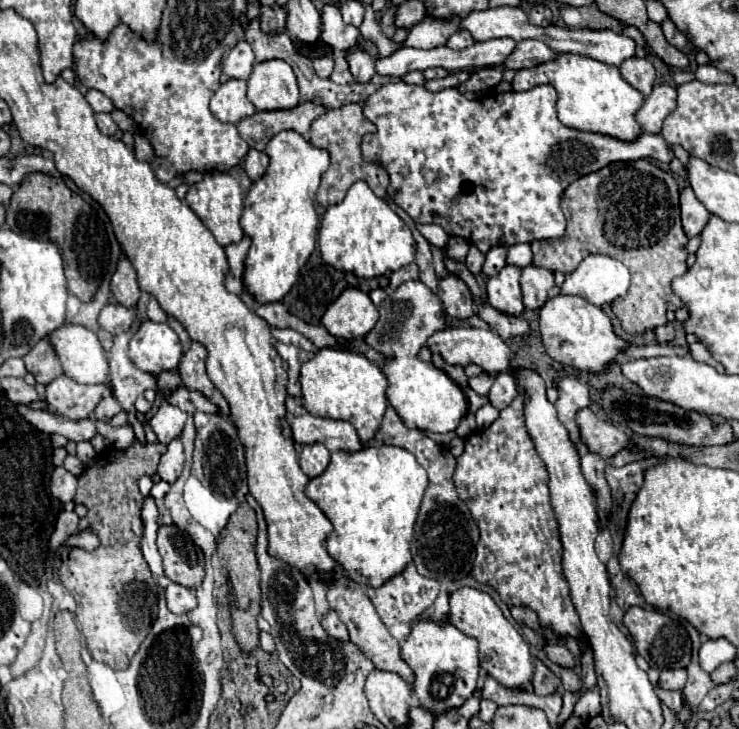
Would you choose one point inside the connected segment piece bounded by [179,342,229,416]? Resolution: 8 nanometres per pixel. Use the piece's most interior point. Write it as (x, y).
(192, 368)

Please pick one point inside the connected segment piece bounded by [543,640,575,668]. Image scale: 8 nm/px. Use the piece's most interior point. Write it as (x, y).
(560, 654)

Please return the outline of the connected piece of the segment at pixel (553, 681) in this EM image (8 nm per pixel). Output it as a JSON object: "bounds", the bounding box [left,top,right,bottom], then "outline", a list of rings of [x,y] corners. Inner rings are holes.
{"bounds":[533,660,561,696],"outline":[[[535,660],[535,676],[533,676],[535,694],[539,694],[539,696],[553,694],[553,692],[557,692],[559,684],[561,684],[561,680],[541,660]]]}

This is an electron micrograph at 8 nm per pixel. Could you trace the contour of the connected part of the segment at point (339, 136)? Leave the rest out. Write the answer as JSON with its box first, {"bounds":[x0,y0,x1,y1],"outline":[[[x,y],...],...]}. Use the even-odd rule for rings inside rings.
{"bounds":[309,104,389,208],"outline":[[[347,104],[337,110],[327,110],[321,118],[317,118],[317,122],[313,122],[311,132],[309,132],[309,142],[321,150],[327,150],[329,158],[331,158],[331,166],[323,174],[321,186],[317,192],[317,202],[321,206],[327,208],[327,206],[339,204],[345,198],[345,192],[349,190],[349,186],[357,180],[367,182],[369,188],[373,190],[373,194],[377,194],[377,198],[387,196],[387,186],[389,186],[387,172],[383,168],[379,168],[377,164],[367,164],[361,158],[361,138],[363,138],[363,134],[373,132],[373,130],[375,130],[373,124],[363,118],[359,104]]]}

